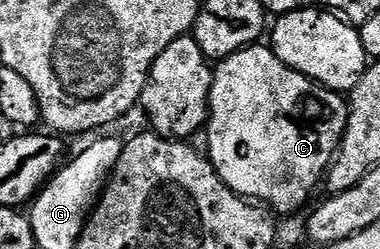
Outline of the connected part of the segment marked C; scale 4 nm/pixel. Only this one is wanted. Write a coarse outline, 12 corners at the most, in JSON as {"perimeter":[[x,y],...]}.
{"perimeter":[[266,45],[213,72],[208,158],[279,216],[320,187],[347,100]]}

